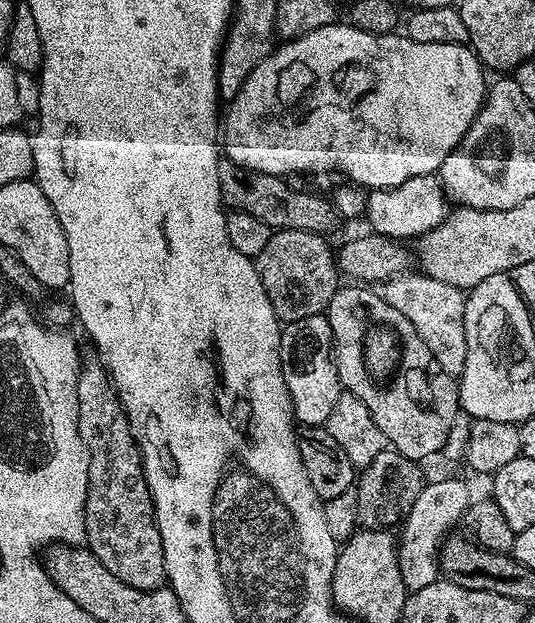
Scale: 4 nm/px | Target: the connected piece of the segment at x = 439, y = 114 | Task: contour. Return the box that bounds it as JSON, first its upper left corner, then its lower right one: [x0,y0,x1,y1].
[221,21,488,189]

